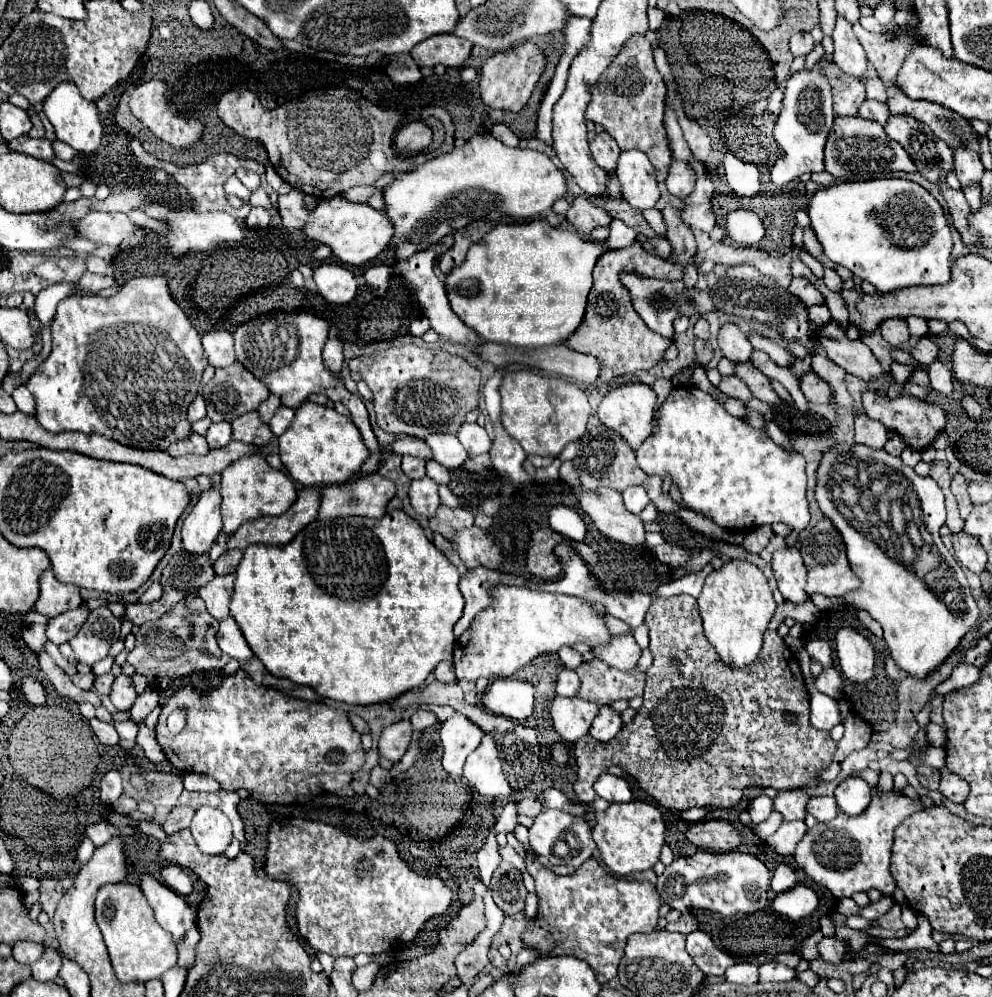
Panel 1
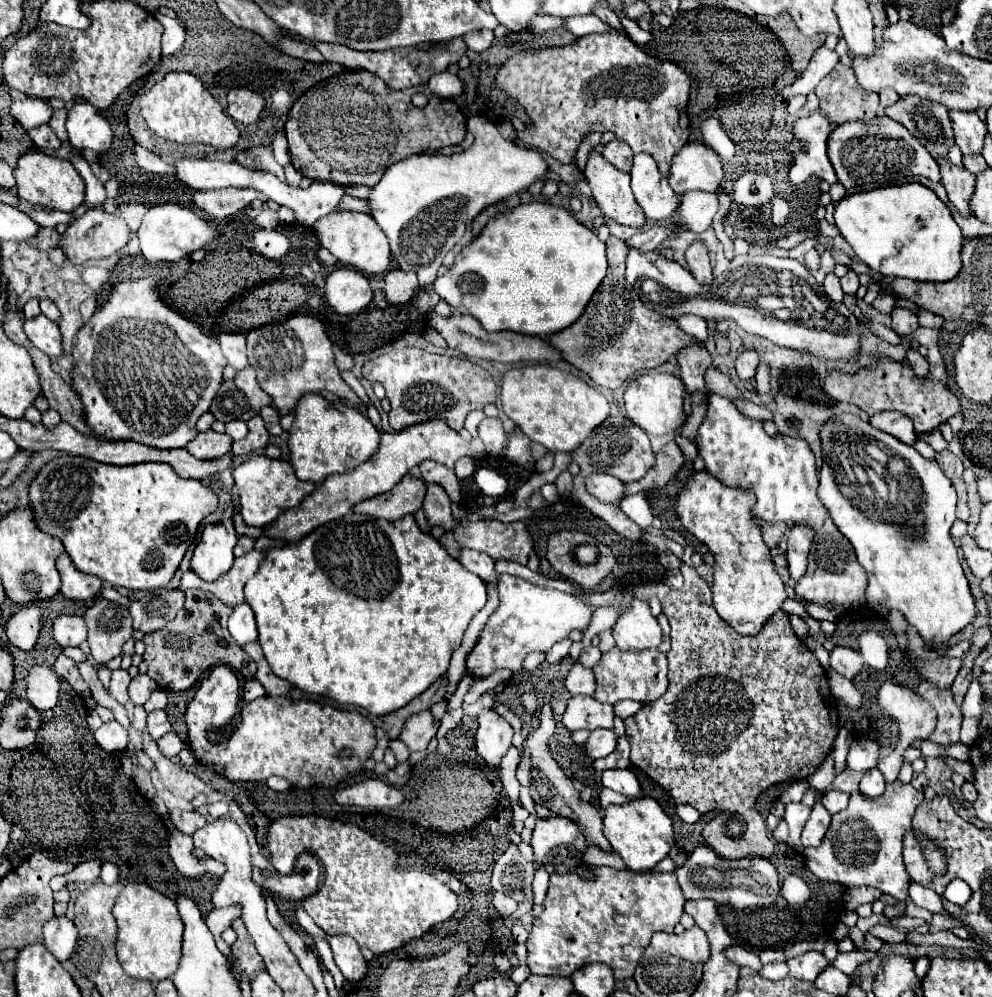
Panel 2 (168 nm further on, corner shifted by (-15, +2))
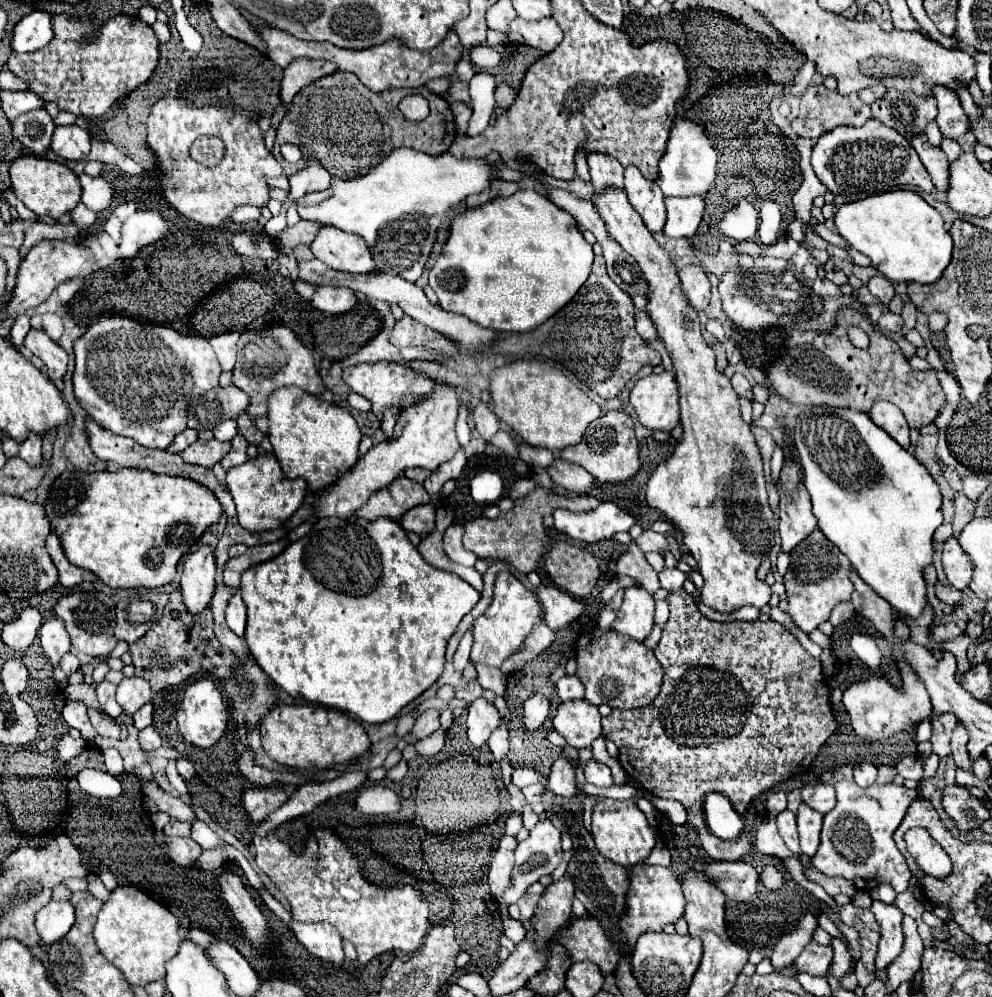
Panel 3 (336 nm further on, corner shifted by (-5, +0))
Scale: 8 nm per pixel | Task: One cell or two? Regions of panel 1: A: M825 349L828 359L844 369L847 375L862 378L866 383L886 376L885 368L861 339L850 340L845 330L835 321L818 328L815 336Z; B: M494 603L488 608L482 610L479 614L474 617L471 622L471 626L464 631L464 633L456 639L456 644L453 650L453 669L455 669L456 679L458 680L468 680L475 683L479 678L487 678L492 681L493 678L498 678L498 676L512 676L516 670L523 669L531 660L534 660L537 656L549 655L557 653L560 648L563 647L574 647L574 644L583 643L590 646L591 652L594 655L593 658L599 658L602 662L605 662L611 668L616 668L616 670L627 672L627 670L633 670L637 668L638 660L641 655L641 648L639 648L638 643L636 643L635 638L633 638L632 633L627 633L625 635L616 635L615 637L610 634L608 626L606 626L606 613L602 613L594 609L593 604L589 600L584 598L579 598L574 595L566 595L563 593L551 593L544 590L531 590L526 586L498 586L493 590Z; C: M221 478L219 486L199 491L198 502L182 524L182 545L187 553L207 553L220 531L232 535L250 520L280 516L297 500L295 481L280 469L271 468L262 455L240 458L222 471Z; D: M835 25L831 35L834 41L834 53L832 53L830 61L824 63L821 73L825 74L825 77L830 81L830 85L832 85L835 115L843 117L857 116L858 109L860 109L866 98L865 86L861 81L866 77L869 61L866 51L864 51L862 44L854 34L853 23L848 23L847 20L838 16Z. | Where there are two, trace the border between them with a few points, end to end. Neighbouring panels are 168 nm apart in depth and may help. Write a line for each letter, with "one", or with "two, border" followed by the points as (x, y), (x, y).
A: one
B: two, border (614, 638), (606, 645), (600, 645), (591, 649)
C: two, border (219, 486), (218, 491), (221, 496), (221, 531)
D: two, border (830, 60), (844, 73), (851, 77), (856, 77), (860, 81)

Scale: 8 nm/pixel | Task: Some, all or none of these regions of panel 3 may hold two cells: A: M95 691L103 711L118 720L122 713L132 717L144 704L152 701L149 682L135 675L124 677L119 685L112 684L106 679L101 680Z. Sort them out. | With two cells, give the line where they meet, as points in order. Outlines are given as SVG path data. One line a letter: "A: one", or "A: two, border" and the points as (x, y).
A: two, border (117, 685), (115, 688), (115, 699), (123, 712)

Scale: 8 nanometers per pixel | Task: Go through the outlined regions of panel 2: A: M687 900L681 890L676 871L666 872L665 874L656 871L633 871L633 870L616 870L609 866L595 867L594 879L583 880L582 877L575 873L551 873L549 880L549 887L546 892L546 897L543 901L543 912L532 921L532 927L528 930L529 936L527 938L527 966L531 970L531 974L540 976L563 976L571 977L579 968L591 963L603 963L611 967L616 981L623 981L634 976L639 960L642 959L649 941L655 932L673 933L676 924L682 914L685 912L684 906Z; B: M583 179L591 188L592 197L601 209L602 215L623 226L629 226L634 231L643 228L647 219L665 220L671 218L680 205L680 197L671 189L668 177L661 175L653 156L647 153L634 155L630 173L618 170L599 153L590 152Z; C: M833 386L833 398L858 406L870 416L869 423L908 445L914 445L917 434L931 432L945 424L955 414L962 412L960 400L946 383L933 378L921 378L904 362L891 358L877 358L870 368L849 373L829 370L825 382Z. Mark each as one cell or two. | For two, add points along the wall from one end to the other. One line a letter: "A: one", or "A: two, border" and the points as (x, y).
A: one
B: two, border (630, 173), (629, 183), (631, 191), (638, 206), (647, 218)
C: two, border (870, 416), (884, 410), (897, 409), (902, 411), (911, 420), (913, 431), (916, 434)

